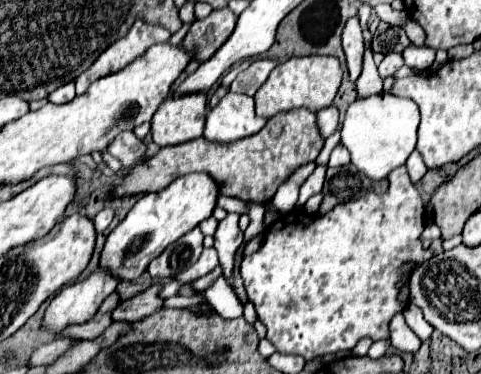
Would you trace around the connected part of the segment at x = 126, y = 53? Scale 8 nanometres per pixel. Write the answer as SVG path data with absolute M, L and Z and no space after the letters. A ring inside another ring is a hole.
M137 19L123 39L115 41L107 51L103 51L99 55L99 59L93 63L93 67L89 67L89 71L83 71L75 79L77 95L85 93L87 87L95 79L121 71L123 67L133 63L137 57L141 57L143 51L147 51L149 47L153 47L157 43L169 41L169 37L171 37L171 33L167 29L163 29L159 25L147 25L141 19Z

